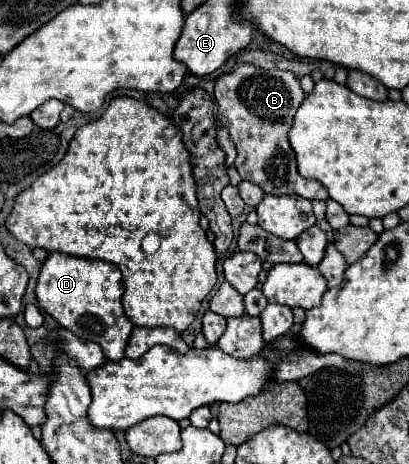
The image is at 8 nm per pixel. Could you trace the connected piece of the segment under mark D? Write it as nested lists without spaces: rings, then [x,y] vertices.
[[[52,252],[46,258],[36,286],[40,308],[56,318],[56,322],[66,330],[84,340],[100,344],[104,356],[112,362],[120,362],[124,358],[124,348],[134,328],[122,310],[122,294],[124,282],[120,268],[104,260],[78,258],[62,252]]]

